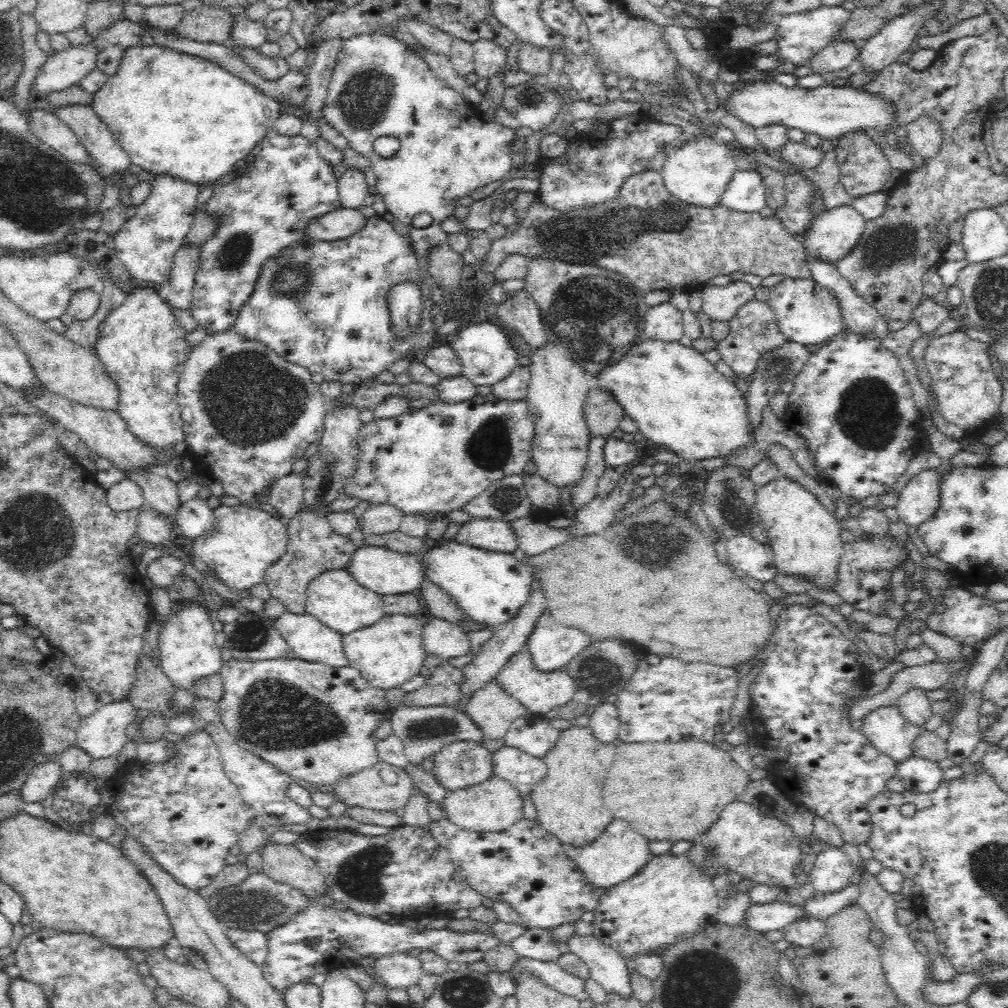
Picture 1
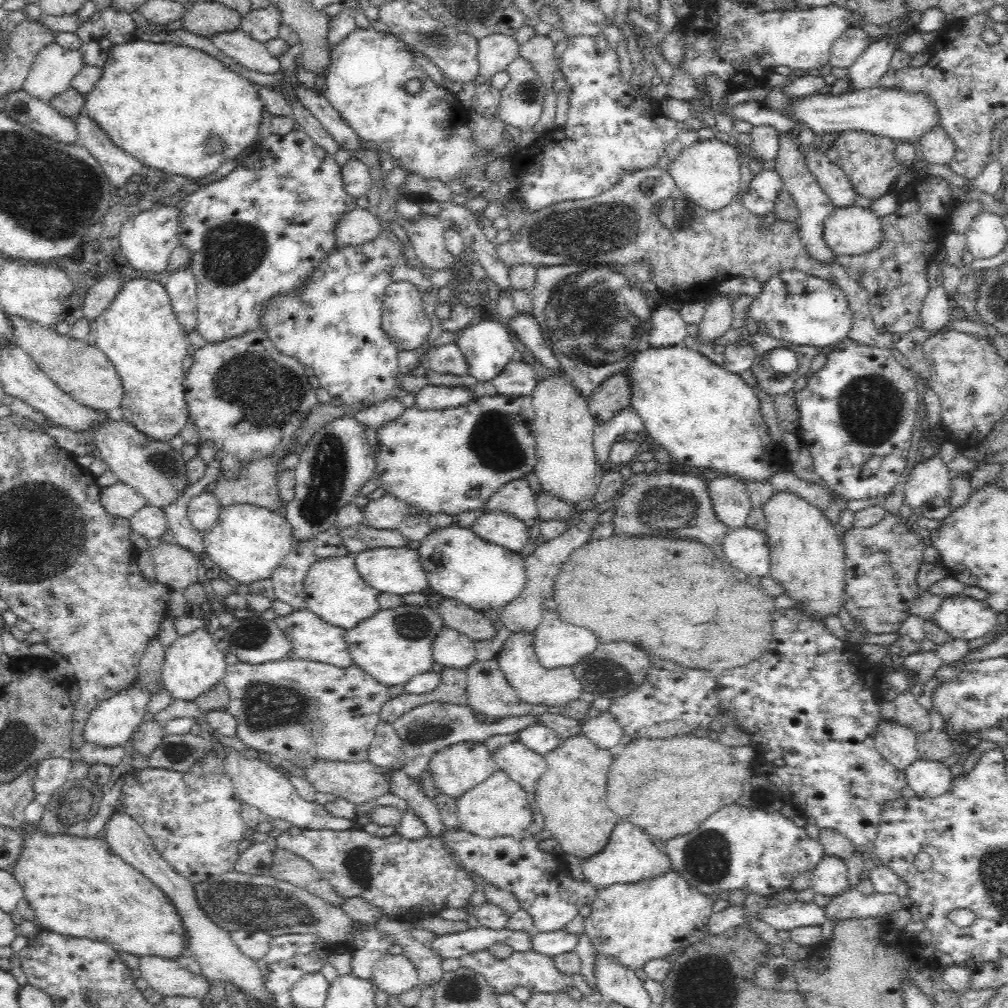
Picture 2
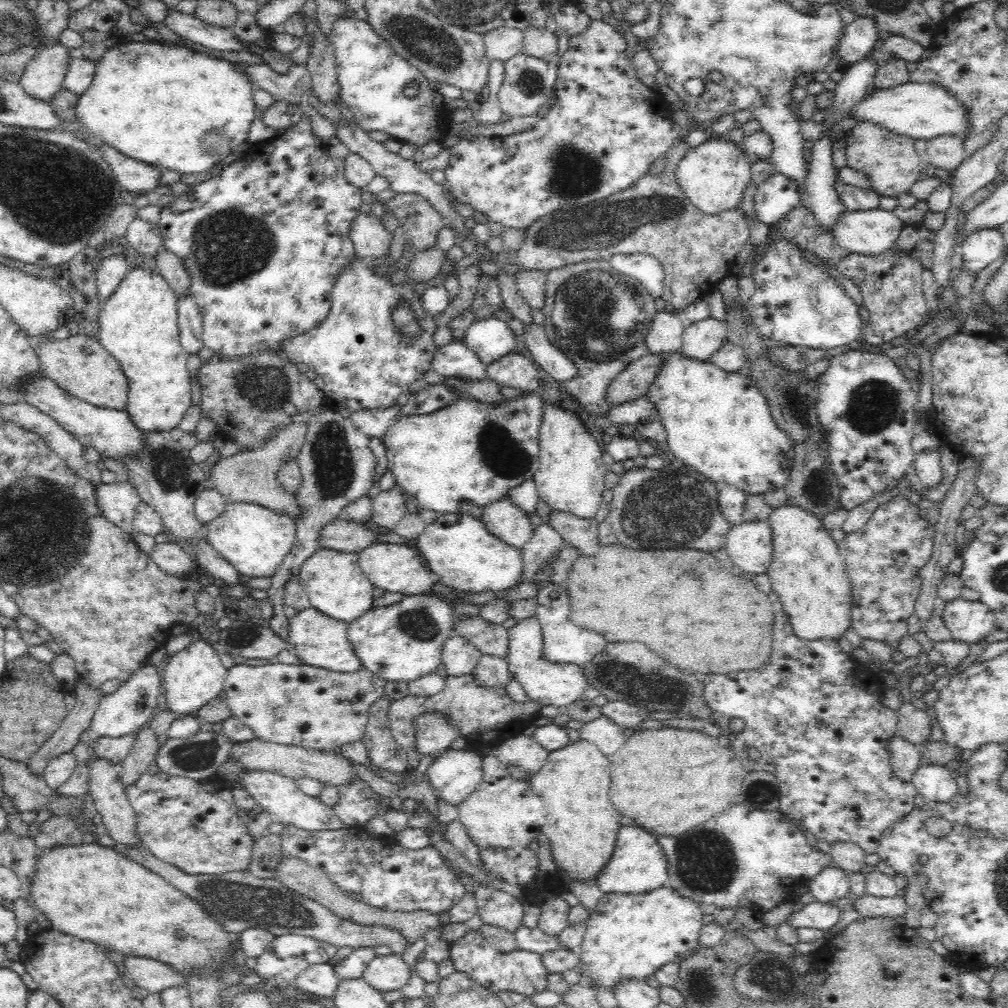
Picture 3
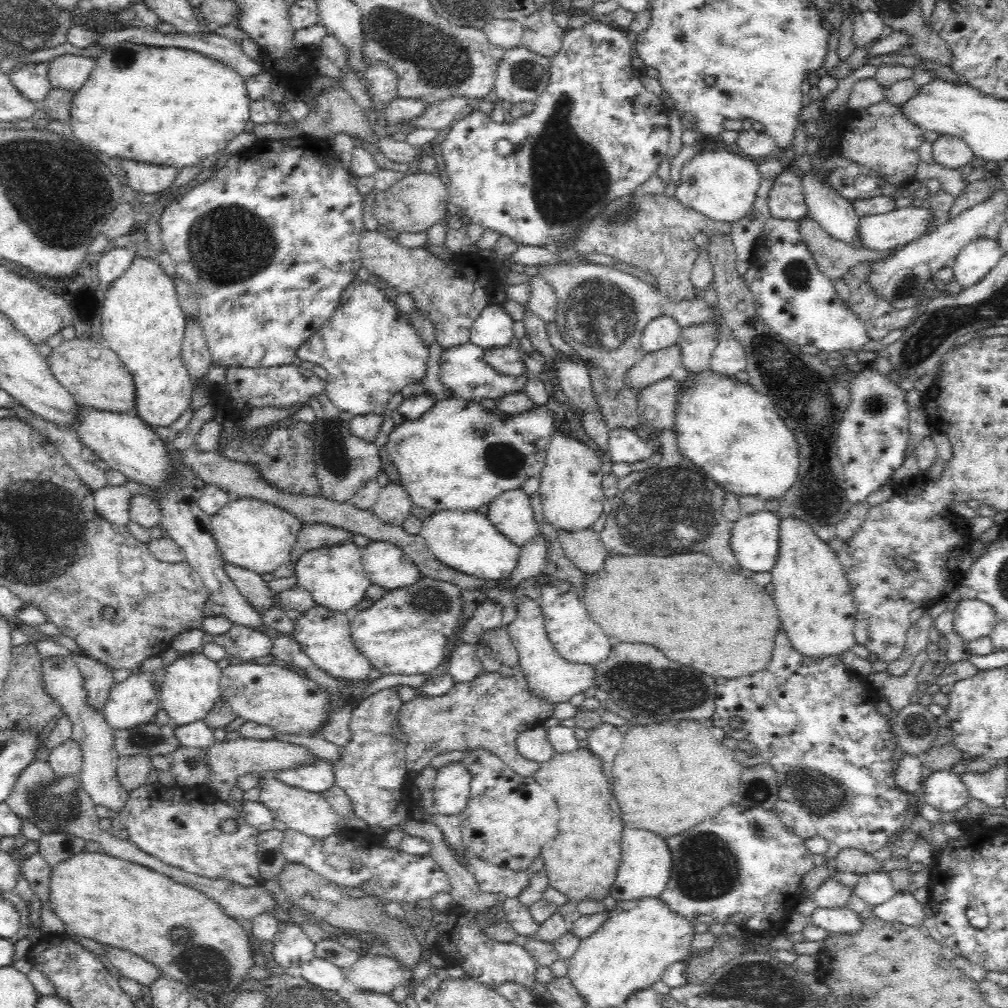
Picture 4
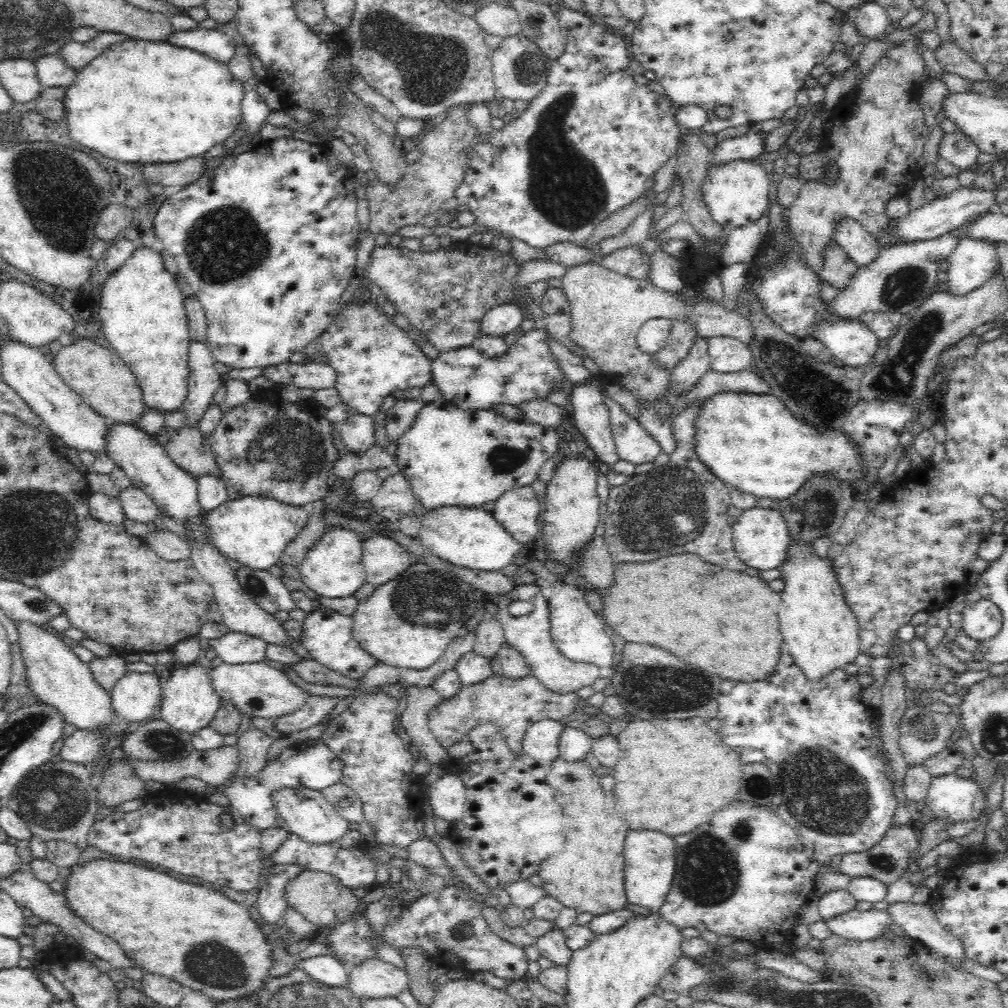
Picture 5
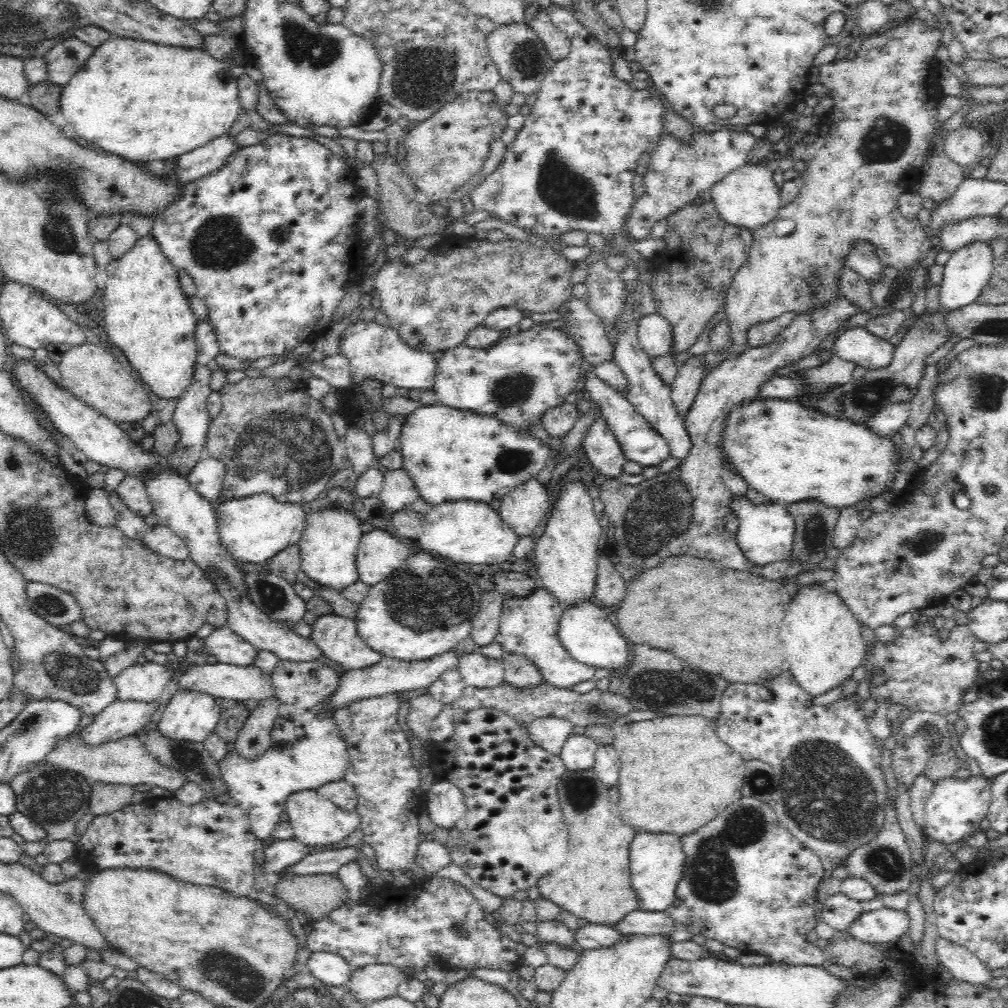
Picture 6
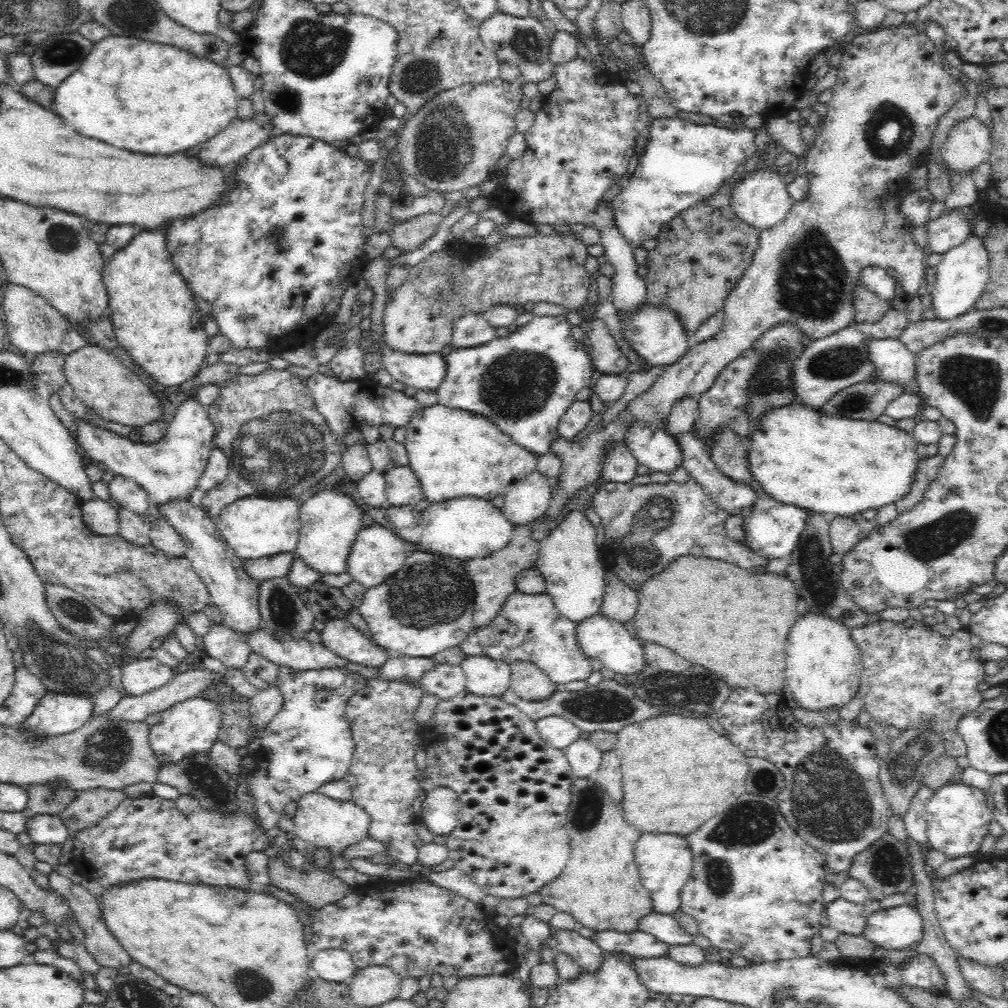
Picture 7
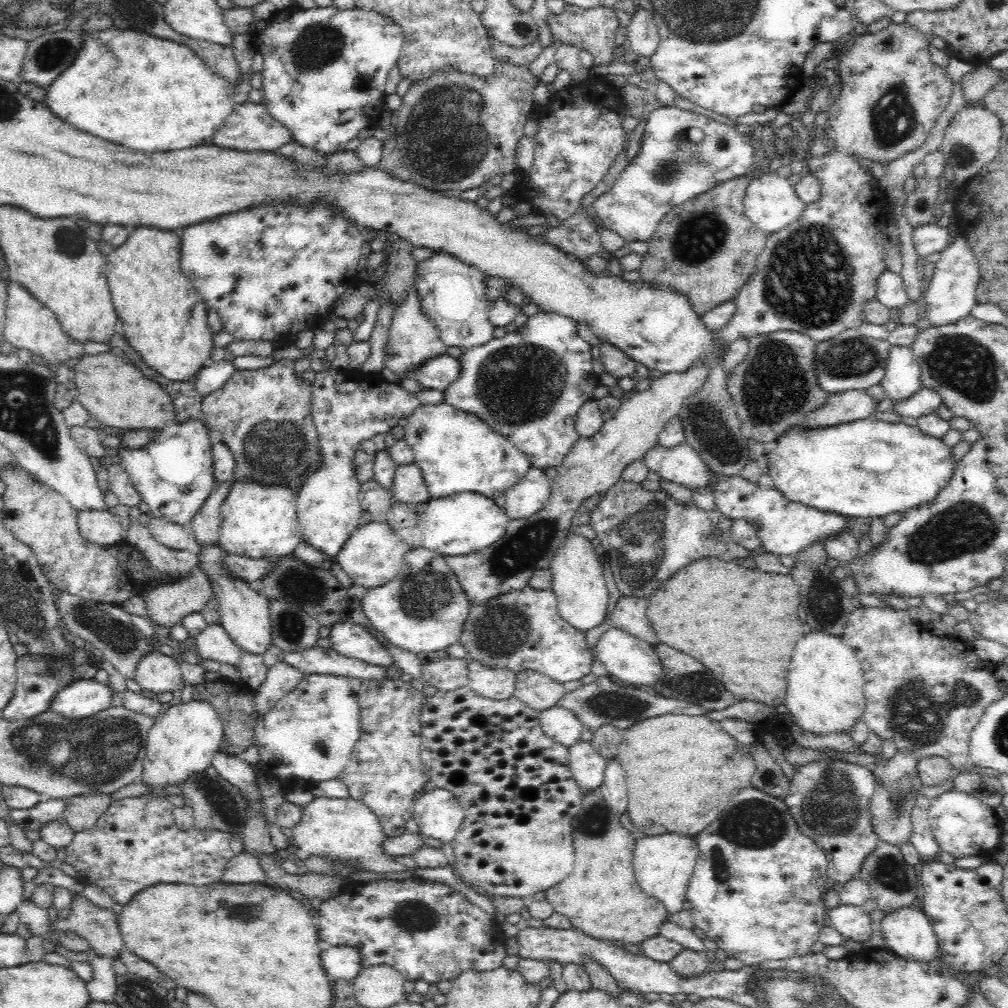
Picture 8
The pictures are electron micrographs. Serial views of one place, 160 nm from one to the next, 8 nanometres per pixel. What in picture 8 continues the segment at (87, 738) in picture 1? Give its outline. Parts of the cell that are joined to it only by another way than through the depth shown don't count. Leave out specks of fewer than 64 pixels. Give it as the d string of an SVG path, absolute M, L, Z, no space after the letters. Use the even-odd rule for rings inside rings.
M154 651L142 657L132 679L140 686L140 690L172 692L180 686L182 673L171 656Z

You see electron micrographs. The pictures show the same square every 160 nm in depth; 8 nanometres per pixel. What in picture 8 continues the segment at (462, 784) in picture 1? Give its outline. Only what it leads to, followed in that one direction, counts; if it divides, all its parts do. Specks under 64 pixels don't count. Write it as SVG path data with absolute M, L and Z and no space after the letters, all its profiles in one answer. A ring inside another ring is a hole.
M429 786L417 797L413 818L424 838L436 838L444 843L456 836L465 812L452 792Z

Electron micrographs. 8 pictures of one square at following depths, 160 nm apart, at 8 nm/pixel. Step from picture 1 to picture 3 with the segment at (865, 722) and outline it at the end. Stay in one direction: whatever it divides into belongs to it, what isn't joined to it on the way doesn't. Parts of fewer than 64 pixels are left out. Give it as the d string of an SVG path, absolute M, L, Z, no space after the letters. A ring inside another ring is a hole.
M899 734L892 736L886 744L886 749L890 753L890 767L893 774L902 780L910 781L921 765L921 756L915 746L916 744L904 740Z

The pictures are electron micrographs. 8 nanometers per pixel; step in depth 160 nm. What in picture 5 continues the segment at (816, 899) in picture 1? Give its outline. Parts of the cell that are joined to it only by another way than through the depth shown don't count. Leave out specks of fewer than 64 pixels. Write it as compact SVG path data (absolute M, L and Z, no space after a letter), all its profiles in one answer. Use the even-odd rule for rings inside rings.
M896 902L888 905L885 912L890 915L891 923L900 926L908 937L960 965L964 958L962 944L938 923L927 905Z

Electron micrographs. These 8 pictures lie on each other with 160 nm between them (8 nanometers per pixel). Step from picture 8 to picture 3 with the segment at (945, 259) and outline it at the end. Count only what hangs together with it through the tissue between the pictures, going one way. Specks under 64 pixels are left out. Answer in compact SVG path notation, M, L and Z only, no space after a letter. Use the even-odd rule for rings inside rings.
M980 228L972 231L962 243L963 267L970 272L980 272L997 260L1004 252L1002 233L998 228Z

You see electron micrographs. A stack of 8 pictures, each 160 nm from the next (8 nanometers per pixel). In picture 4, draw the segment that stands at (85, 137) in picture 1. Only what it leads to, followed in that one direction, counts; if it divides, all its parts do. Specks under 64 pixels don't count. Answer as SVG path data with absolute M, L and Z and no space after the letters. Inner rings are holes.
M126 159L120 160L124 160L120 168L122 168L122 178L128 180L128 186L130 186L132 190L136 190L136 192L140 190L140 192L148 195L162 192L171 187L172 182L174 182L174 179L179 172L179 169L176 167L147 164Z

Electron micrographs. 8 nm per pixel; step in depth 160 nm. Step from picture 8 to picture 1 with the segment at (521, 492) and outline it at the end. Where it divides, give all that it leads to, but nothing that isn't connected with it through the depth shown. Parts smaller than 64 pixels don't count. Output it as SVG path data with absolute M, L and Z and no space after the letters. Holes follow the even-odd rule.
M472 518L462 525L454 541L486 551L510 553L517 547L512 532L512 528L502 520Z

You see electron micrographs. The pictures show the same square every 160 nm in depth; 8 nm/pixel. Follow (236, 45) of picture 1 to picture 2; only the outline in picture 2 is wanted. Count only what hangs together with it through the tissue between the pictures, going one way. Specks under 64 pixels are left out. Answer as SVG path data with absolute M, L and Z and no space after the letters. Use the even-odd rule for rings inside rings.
M268 5L262 10L251 10L246 16L241 17L237 30L261 44L266 44L278 37L280 25L278 9L275 5Z

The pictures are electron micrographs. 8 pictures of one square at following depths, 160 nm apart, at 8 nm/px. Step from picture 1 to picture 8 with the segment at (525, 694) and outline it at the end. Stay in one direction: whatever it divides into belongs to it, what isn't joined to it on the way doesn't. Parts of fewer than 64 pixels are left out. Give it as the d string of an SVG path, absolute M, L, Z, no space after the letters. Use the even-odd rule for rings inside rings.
M530 585L490 599L486 604L471 605L459 642L468 651L467 658L478 660L484 666L506 668L515 673L532 670L545 674L560 684L581 680L592 672L591 668L596 660L586 645L585 632L574 628L559 615L552 589L534 590Z

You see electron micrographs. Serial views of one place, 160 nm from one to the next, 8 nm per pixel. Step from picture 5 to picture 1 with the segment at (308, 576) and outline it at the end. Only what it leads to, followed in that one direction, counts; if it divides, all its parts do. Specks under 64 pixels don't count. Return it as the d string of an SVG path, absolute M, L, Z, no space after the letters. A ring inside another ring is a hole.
M346 568L320 573L320 576L312 580L307 586L305 612L342 636L372 626L385 615L381 595L358 584Z

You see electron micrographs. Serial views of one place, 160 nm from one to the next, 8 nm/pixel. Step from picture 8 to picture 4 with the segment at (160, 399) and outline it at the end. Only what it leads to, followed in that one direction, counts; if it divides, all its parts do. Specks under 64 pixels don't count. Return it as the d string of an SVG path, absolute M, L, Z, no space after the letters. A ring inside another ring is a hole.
M88 337L64 339L45 359L52 375L78 405L105 412L134 411L135 387L132 376L126 372L118 356L106 344L96 344Z

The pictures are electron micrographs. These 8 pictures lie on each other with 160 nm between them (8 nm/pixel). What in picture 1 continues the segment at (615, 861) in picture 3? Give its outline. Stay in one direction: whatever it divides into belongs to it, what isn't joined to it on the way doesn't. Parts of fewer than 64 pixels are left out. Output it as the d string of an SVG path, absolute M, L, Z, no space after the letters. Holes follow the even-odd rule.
M612 820L606 830L590 844L576 848L570 844L563 846L570 859L576 861L581 872L588 877L590 883L599 890L606 890L616 884L621 884L635 876L653 855L648 849L648 840L636 834L624 820Z

